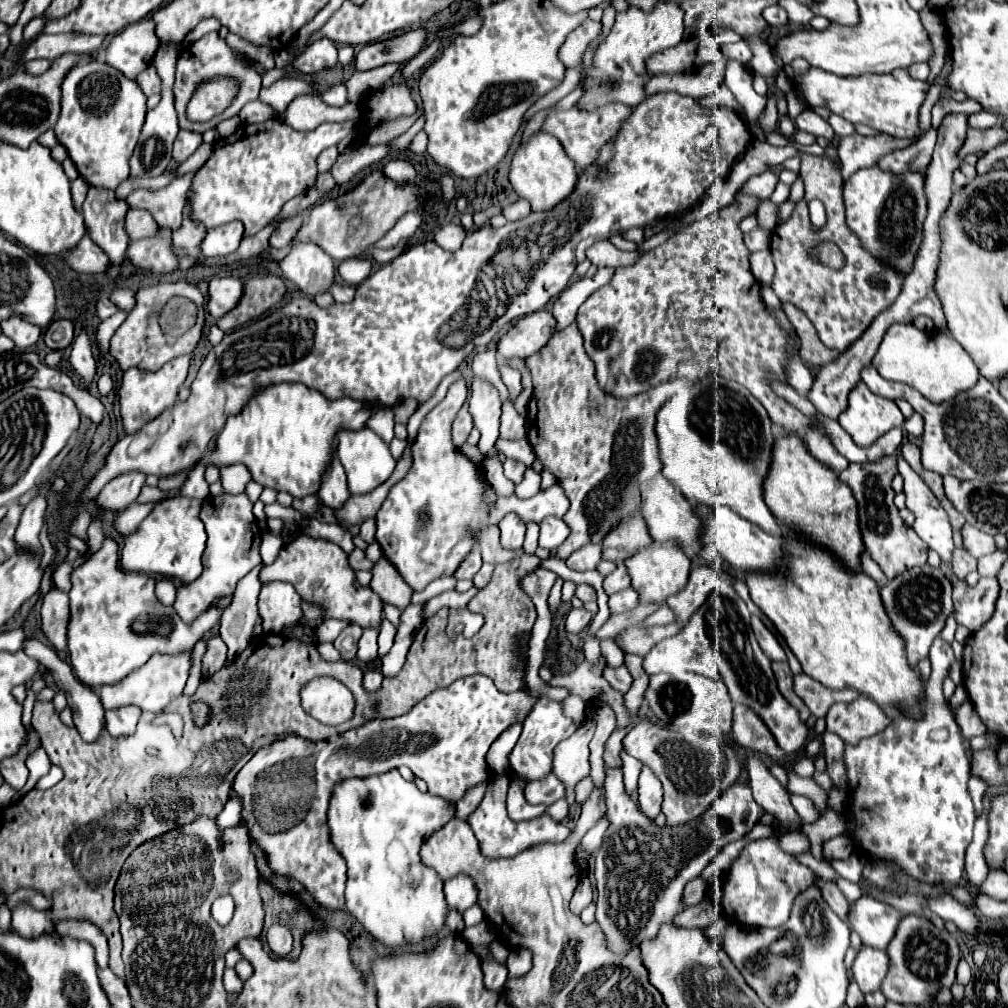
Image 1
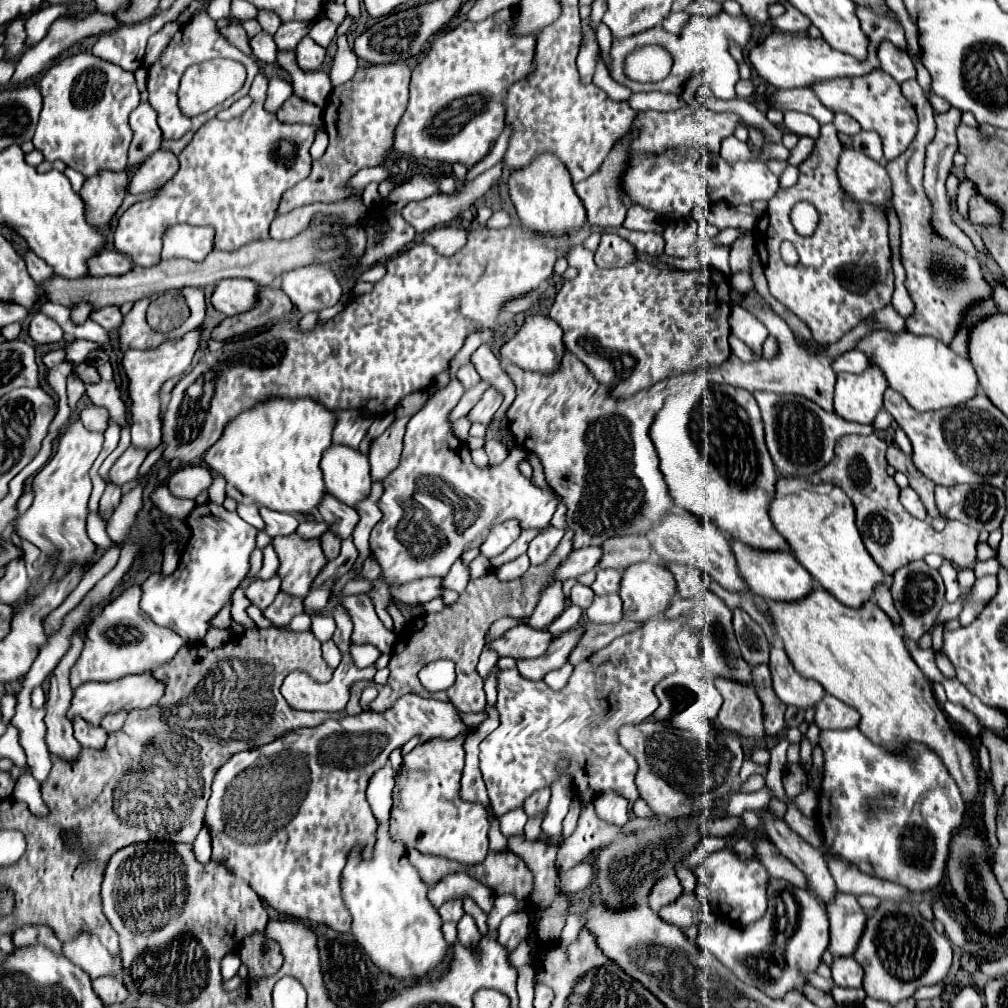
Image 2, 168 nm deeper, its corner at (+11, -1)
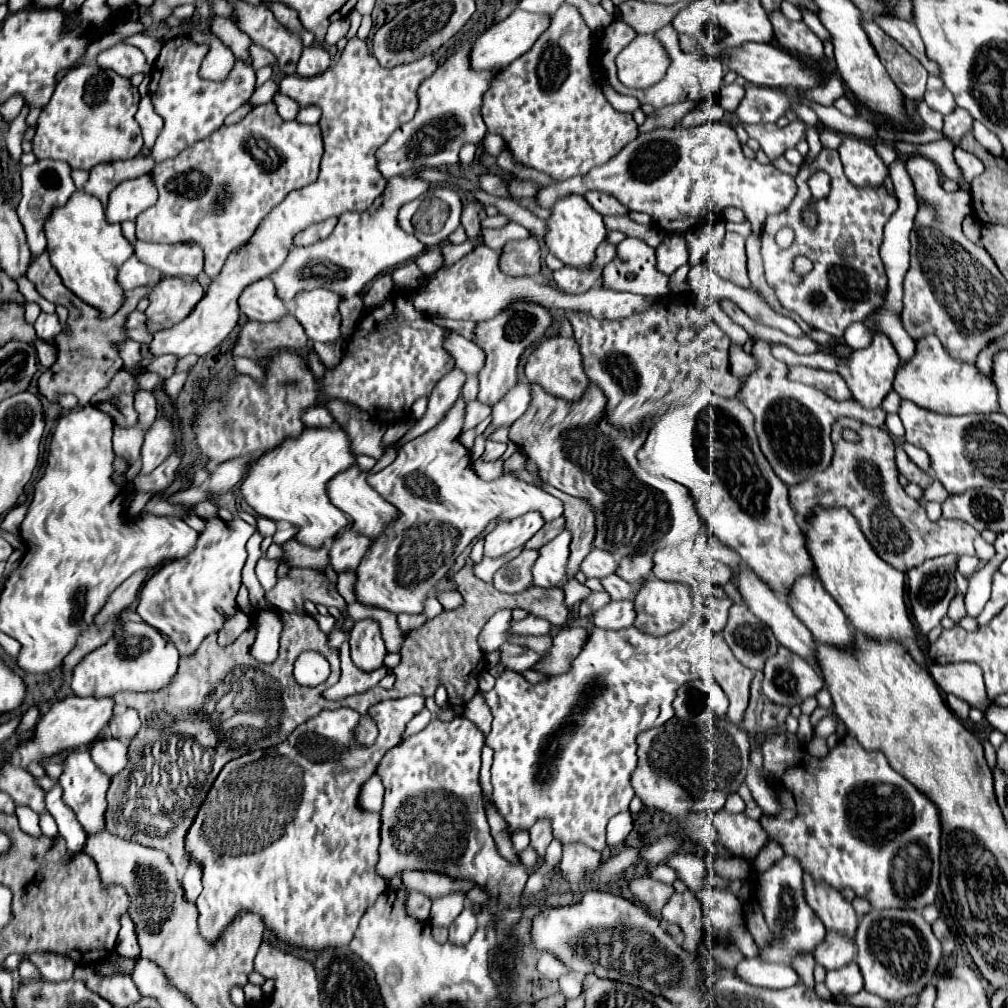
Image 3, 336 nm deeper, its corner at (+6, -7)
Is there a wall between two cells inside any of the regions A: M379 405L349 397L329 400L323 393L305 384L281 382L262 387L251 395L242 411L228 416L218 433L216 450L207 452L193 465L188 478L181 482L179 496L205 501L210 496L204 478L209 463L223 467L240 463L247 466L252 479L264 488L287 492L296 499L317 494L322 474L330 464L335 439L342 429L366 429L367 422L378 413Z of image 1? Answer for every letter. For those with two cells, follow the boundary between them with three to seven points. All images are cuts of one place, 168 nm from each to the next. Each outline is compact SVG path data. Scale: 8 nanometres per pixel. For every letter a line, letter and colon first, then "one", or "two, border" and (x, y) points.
A: one

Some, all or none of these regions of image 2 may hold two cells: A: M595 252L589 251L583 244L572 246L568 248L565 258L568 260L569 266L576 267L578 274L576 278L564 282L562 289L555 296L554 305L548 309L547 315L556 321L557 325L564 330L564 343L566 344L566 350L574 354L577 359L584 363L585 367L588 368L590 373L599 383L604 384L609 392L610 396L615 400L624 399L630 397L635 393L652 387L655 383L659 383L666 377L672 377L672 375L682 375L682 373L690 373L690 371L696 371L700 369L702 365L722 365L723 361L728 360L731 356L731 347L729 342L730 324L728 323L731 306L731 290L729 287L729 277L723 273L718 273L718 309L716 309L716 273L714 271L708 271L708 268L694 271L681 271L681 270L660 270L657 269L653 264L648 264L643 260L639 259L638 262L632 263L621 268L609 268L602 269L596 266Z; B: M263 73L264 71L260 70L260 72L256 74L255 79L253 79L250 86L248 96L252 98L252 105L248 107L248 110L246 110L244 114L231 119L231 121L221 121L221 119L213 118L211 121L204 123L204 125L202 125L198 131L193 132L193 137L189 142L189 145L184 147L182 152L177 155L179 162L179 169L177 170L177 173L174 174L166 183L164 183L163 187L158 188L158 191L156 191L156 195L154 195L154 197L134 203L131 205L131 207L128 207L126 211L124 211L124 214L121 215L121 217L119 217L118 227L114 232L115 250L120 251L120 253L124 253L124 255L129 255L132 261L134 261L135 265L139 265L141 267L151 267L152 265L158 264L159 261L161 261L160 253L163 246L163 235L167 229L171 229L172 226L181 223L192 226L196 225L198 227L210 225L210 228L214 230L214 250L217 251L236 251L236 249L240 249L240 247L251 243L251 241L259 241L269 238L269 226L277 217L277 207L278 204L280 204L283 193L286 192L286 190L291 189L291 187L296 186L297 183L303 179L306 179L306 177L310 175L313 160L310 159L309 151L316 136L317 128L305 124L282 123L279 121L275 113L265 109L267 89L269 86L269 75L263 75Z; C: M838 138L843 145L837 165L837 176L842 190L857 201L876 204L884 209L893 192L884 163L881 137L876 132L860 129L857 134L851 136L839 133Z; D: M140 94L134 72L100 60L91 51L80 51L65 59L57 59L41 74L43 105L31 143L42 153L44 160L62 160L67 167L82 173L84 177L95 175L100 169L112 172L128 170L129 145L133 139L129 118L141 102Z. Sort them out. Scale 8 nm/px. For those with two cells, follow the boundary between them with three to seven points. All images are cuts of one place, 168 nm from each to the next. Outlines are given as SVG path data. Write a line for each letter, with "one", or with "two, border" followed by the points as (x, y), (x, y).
A: one
B: one
C: two, border (843, 148), (848, 147), (861, 150), (872, 158), (883, 162)
D: one

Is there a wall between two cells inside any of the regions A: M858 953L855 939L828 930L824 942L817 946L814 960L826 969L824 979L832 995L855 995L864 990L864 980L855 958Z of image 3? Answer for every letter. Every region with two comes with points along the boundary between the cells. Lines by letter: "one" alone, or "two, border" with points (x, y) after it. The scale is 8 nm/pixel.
A: two, border (854, 961), (840, 967), (827, 971)

